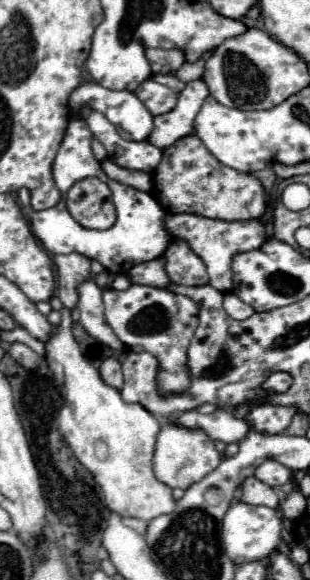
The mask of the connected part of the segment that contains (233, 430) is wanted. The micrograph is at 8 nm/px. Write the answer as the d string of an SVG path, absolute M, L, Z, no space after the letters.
M219 407L211 415L201 415L199 411L185 411L175 421L185 427L201 427L211 439L223 443L241 443L251 431L247 419L237 417L231 409L225 407Z

